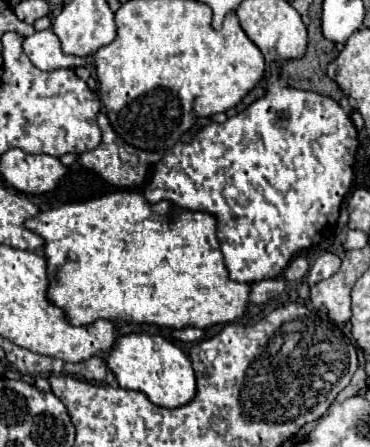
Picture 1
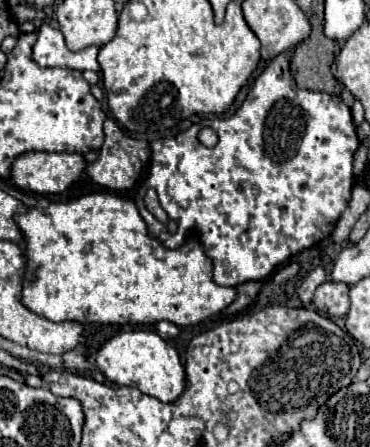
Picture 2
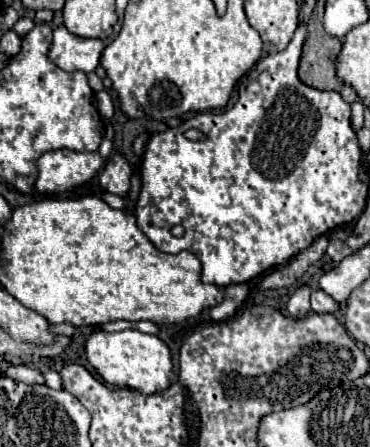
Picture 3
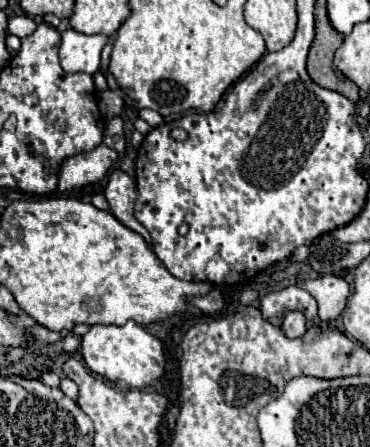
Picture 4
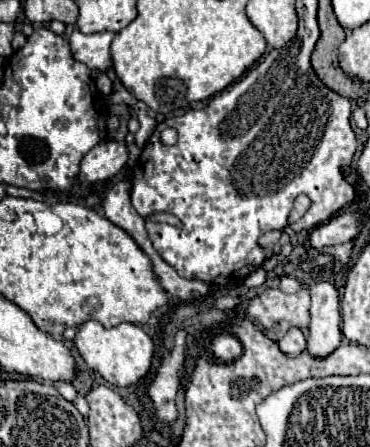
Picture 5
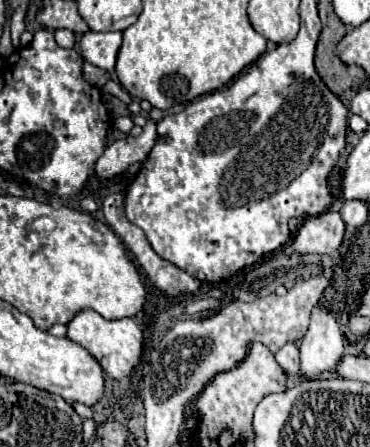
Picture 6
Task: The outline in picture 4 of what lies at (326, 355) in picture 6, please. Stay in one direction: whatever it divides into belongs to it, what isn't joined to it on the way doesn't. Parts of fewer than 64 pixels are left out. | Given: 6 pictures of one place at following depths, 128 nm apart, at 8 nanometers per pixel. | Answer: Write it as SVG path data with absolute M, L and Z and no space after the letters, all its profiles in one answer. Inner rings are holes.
M322 276L316 280L300 280L298 288L310 292L318 304L318 318L322 326L336 322L346 306L346 298L350 296L350 286L336 276Z

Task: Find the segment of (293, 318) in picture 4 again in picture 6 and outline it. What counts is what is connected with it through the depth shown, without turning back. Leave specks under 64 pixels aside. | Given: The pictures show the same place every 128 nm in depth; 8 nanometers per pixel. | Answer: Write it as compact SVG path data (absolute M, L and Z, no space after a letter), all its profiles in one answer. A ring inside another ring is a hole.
M286 344L284 348L280 348L276 352L276 362L282 366L282 370L288 374L288 376L296 376L298 374L298 346L296 344Z

